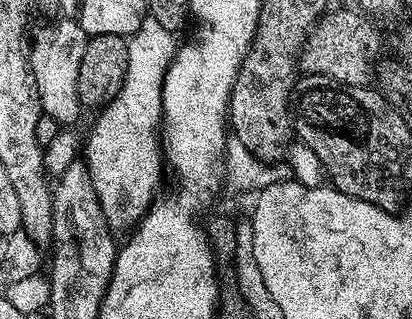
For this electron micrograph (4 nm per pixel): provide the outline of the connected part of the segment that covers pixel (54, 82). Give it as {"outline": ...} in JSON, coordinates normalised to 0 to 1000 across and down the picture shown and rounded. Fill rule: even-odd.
{"outline":[[[138,56],[107,75],[109,85],[90,97],[85,88],[75,113],[78,163],[68,201],[80,210],[104,357],[131,367],[131,379],[150,392],[175,392],[199,351],[189,304],[189,204],[199,204],[199,166],[209,166],[218,116],[182,56]]]}

